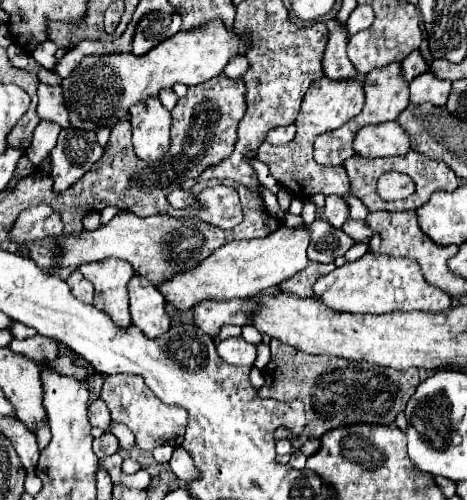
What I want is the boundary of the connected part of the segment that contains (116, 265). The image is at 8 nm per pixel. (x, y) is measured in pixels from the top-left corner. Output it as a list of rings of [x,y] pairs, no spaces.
[[[106,258],[80,266],[80,272],[94,284],[94,306],[108,312],[118,328],[128,328],[132,322],[126,284],[134,276],[132,266],[118,258]]]

